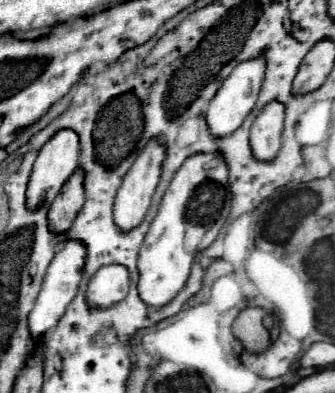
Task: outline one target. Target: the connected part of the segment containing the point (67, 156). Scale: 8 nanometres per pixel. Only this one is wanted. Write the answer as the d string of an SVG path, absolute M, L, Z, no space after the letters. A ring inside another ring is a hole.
M60 130L54 138L50 138L42 146L42 150L38 152L38 158L32 166L32 174L30 174L28 188L26 188L26 208L28 210L48 208L52 204L52 200L56 198L60 188L76 172L78 156L80 156L80 142L76 138L76 132L72 132L72 130Z

